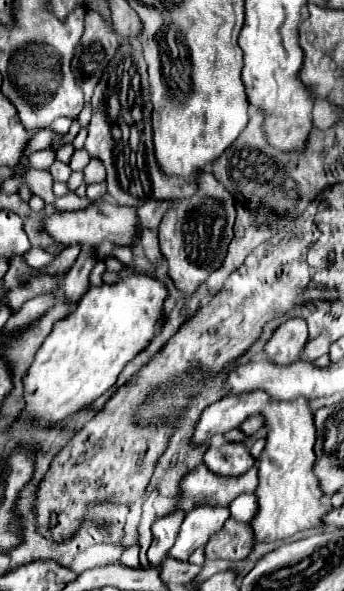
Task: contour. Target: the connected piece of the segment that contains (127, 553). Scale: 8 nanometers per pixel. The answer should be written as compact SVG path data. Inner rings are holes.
M130 544L122 550L122 556L120 556L120 564L124 566L130 566L130 568L138 568L140 546L139 544Z

